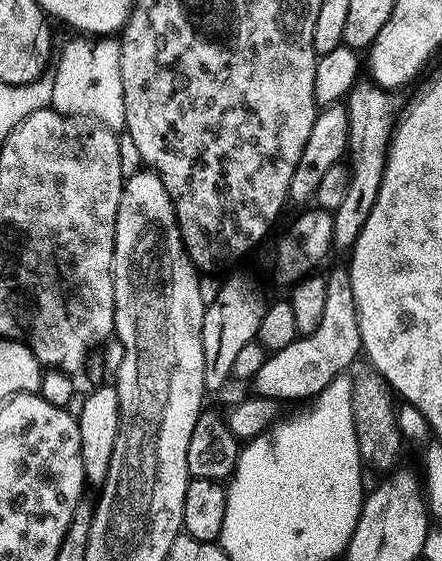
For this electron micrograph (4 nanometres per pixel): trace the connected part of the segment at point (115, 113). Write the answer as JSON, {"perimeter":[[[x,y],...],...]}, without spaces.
{"perimeter":[[[76,36],[64,48],[54,66],[54,90],[51,109],[70,117],[84,118],[102,112],[106,114],[105,125],[118,130],[125,127],[124,88],[121,79],[121,43],[114,38],[102,36],[91,38]]]}

